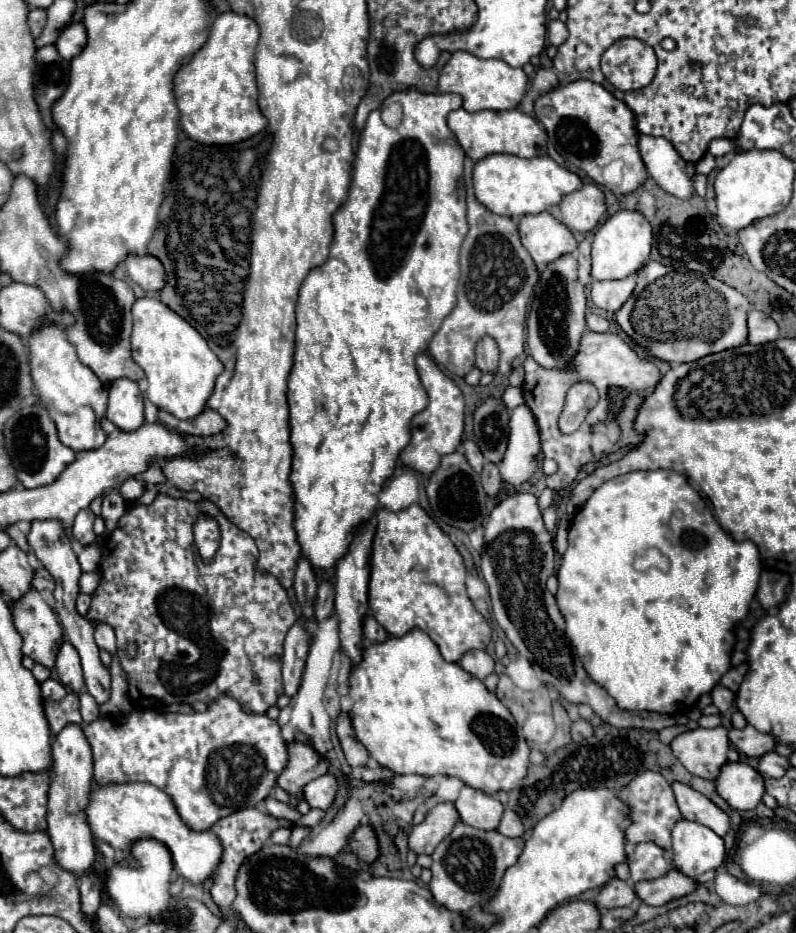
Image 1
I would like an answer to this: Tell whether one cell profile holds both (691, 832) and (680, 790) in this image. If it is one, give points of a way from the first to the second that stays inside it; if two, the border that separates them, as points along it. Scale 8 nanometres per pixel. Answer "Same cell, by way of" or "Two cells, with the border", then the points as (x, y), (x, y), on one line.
Two cells, with the border (682, 818), (688, 819), (689, 821), (701, 823), (701, 825), (705, 825), (705, 827), (709, 827), (709, 829), (715, 831), (717, 835), (724, 837)

